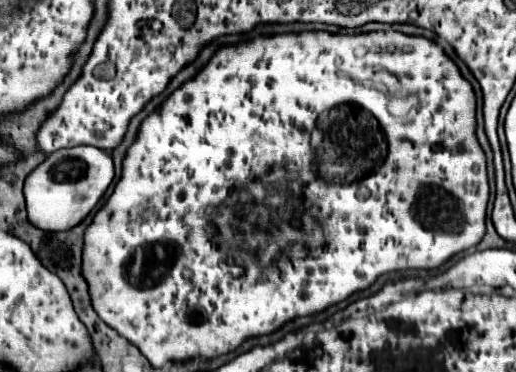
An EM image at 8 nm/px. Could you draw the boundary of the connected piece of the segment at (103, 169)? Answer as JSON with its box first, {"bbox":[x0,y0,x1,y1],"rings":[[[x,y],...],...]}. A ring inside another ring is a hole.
{"bbox":[25,147,115,231],"rings":[[[69,147],[49,155],[25,181],[25,201],[31,223],[43,231],[67,231],[79,225],[105,195],[115,179],[115,165],[107,151],[97,147]]]}

